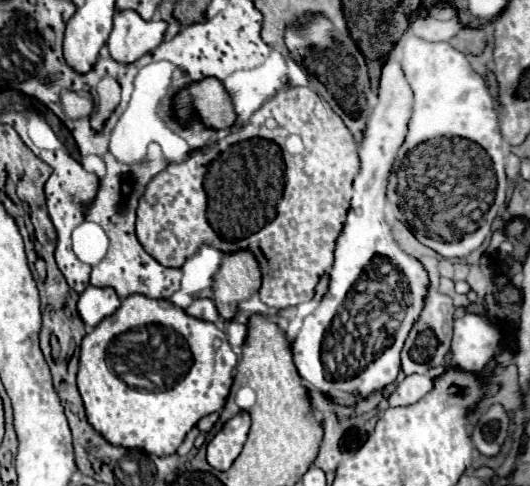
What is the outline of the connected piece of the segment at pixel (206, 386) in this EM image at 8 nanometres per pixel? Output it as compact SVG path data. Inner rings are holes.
M129 295L111 317L105 317L83 337L77 387L89 425L107 443L117 447L121 445L125 449L145 449L147 453L167 457L177 453L179 445L185 441L185 435L199 423L199 419L223 409L233 385L235 367L237 355L231 351L225 333L217 325L195 319L169 301ZM121 375L137 375L149 379L151 383L147 387L129 387Z

